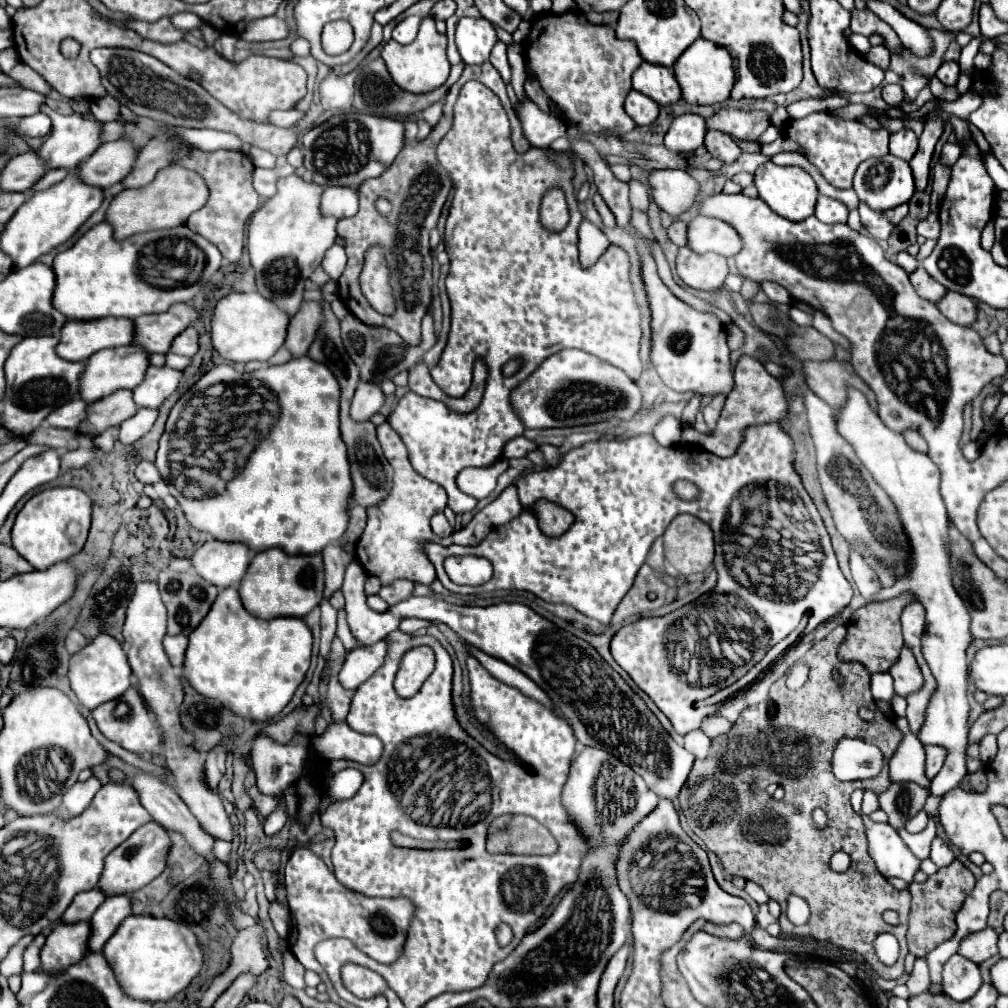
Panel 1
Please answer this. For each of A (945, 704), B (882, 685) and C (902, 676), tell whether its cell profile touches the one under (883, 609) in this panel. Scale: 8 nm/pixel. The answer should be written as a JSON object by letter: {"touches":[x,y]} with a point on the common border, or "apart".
{"A":{"touches":[895,596]},"B":{"touches":[879,672]},"C":{"touches":[897,658]}}

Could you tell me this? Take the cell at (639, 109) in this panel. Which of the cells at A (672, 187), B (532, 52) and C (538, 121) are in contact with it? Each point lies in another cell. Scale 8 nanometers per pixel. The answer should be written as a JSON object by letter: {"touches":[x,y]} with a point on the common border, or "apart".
{"A":"apart","B":{"touches":[626,111]},"C":"apart"}

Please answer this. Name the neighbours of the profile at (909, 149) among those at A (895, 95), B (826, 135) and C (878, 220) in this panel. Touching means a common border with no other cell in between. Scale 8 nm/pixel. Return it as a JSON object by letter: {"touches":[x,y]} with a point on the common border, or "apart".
{"A":"apart","B":{"touches":[888,143]},"C":"apart"}

